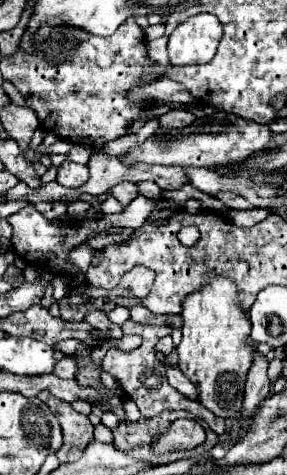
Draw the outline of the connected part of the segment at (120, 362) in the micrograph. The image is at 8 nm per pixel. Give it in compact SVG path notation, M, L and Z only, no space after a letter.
M129 319L129 321L125 321L121 325L121 331L125 335L139 335L143 339L143 343L137 349L129 351L129 353L123 353L119 349L109 349L107 357L103 359L103 369L109 375L113 375L123 385L127 397L137 403L137 407L143 413L143 417L155 417L155 415L159 415L159 413L163 413L167 409L175 409L175 411L183 409L183 411L193 413L197 419L203 419L215 433L223 433L225 431L225 421L223 419L219 419L217 415L213 415L209 409L201 407L199 401L191 401L191 399L183 397L181 393L177 393L169 385L169 381L167 381L167 367L163 367L163 363L155 357L155 353L157 353L155 345L157 345L157 341L161 337L165 337L165 335L171 333L171 327L167 327L167 325L141 325L141 323L133 323Z

